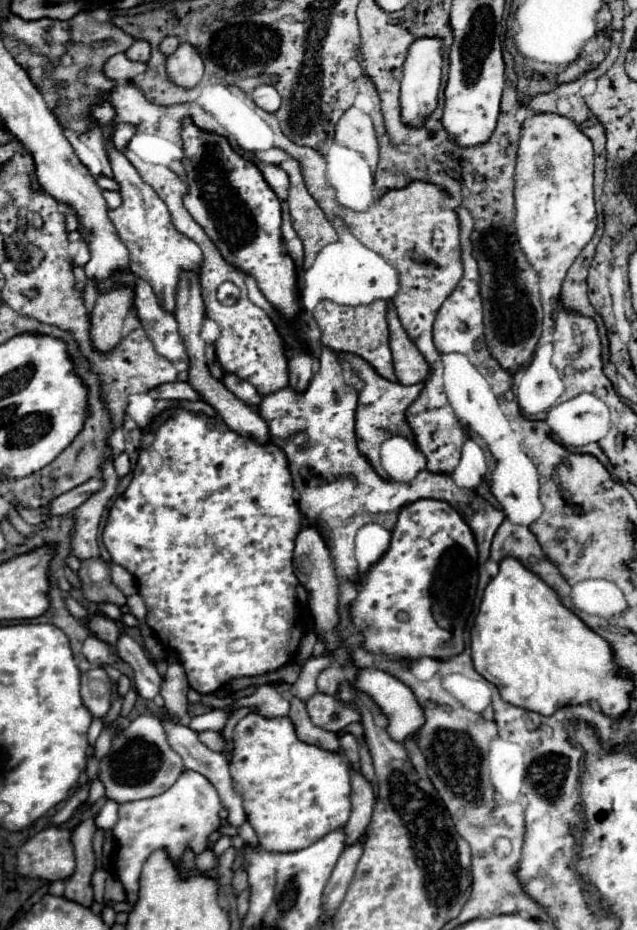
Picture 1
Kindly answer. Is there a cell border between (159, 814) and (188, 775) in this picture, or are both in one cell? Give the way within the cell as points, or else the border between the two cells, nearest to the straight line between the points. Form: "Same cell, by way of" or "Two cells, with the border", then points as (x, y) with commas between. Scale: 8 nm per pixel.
Same cell, by way of (177, 808)

